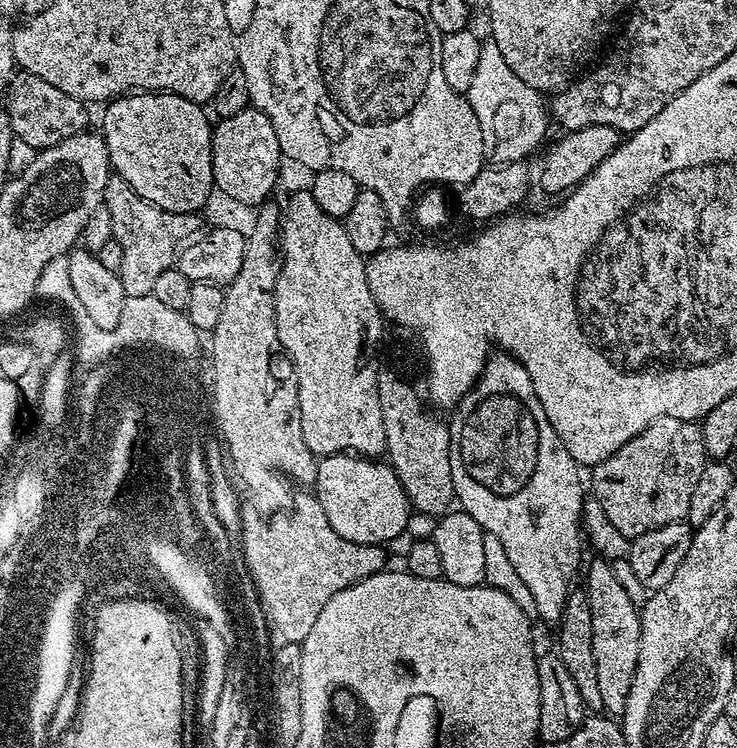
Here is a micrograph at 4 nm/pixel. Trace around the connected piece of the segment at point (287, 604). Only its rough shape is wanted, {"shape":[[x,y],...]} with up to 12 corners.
{"shape":[[314,494],[242,516],[271,631],[303,644],[322,606],[385,571]]}

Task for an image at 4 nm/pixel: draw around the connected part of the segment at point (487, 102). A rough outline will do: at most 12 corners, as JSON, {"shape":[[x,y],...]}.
{"shape":[[491,38],[466,95],[497,165],[545,143],[550,112]]}

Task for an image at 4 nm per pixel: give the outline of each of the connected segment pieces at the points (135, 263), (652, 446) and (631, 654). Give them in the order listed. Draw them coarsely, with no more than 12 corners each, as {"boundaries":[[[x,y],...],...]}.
{"boundaries":[[[109,175],[125,297],[151,296],[201,217],[146,202]],[[663,416],[595,465],[595,507],[628,537],[679,524],[706,453]],[[611,563],[587,593],[601,709],[623,717],[638,664],[640,608]]]}

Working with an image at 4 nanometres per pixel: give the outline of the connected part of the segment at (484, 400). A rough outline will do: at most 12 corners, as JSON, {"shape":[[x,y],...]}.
{"shape":[[519,360],[447,421],[455,503],[555,625],[580,568],[581,465]]}

